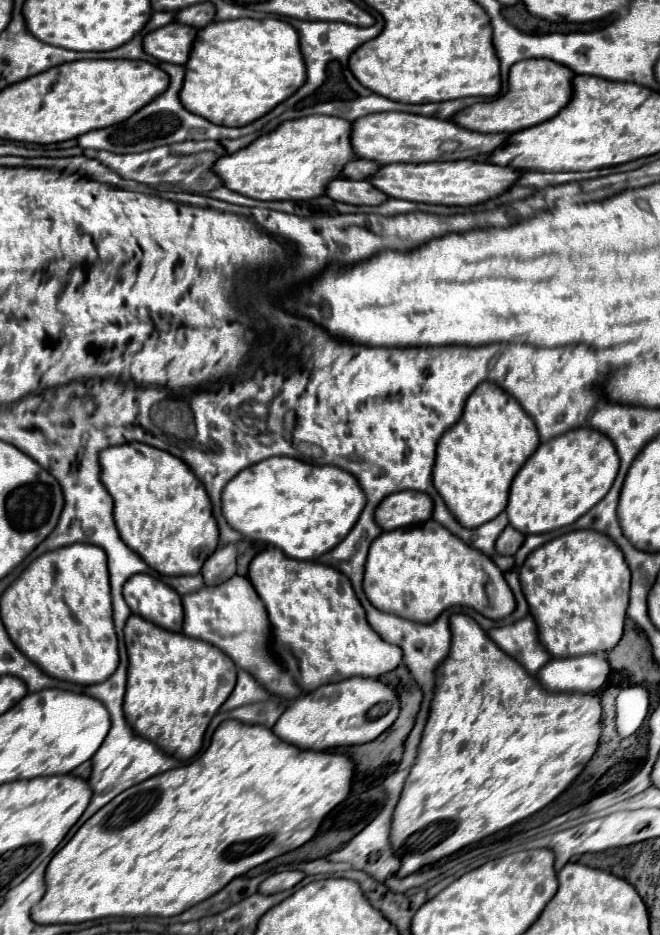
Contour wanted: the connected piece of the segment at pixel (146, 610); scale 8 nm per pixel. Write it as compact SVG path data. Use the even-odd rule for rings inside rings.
M138 573L128 579L124 601L134 615L144 615L144 619L152 619L152 623L168 631L182 631L184 611L180 595L152 575Z

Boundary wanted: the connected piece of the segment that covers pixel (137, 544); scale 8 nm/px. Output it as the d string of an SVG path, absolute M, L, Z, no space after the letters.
M130 443L104 449L100 453L102 483L114 499L114 521L122 541L138 553L154 571L162 575L196 575L204 561L218 547L218 523L212 515L212 503L192 473L192 469L178 457L144 443Z

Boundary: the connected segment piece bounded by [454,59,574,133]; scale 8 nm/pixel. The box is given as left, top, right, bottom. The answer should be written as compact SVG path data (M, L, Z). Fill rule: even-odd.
M524 59L520 63L514 63L508 79L508 93L490 101L476 103L460 113L454 115L454 121L464 125L466 129L480 131L480 133L514 133L520 129L534 127L536 123L544 123L552 119L552 115L558 115L560 109L566 107L570 95L572 95L572 79L574 71L552 63L550 59Z

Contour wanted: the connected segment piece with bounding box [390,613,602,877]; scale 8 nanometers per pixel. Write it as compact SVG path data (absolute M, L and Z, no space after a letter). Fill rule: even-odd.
M452 615L450 631L452 649L436 671L434 699L430 703L430 717L424 727L418 757L392 817L390 845L402 861L398 877L406 877L422 869L422 865L432 865L546 807L592 759L602 731L598 695L546 691L520 663L512 657L508 659L468 615Z

